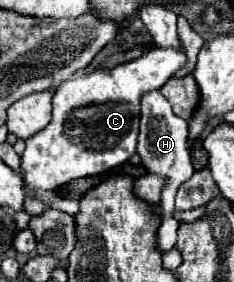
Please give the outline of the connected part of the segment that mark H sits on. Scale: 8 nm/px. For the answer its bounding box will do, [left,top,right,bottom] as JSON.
[137,90,195,252]

